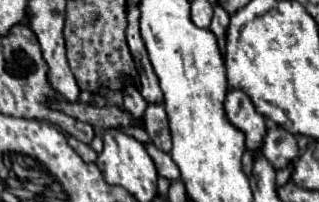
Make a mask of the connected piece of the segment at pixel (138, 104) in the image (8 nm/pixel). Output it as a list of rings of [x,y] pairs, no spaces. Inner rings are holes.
[[[128,85],[124,89],[124,111],[128,111],[128,115],[140,115],[140,119],[144,119],[144,107],[148,107],[148,103],[132,85]]]

